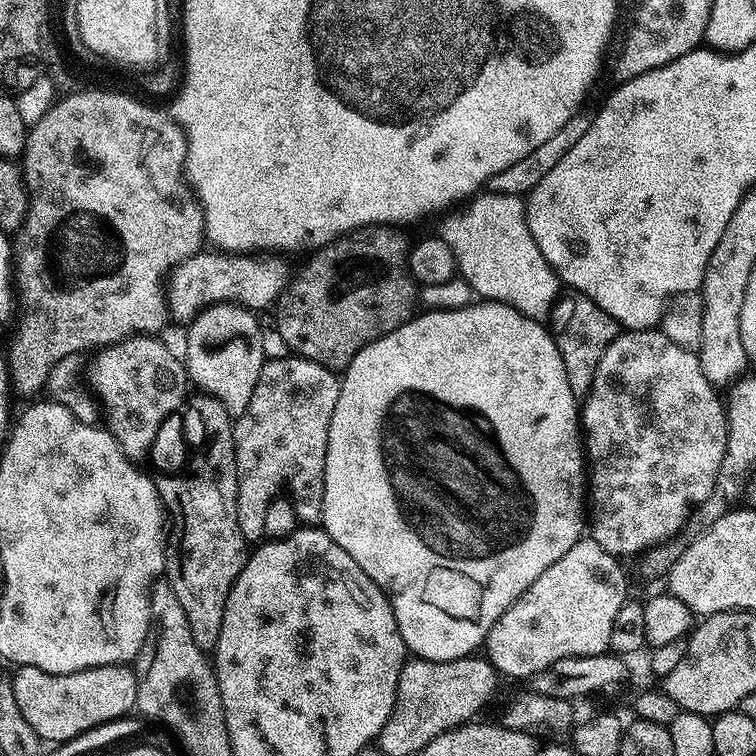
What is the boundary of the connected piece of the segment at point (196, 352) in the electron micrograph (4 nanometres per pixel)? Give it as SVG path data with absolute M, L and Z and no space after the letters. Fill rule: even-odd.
M212 304L203 308L187 325L188 341L184 344L182 359L189 381L195 387L197 384L203 395L222 402L233 418L239 418L246 406L250 406L254 386L258 386L258 374L262 374L266 359L264 336L256 316L253 309L240 304Z

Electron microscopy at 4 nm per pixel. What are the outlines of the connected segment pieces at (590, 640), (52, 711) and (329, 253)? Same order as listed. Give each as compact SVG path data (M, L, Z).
M581 538L578 542L574 542L574 546L570 546L570 550L566 550L566 554L562 554L562 558L558 558L558 562L554 562L554 566L550 566L550 570L542 570L542 574L538 578L534 578L532 585L505 610L502 618L498 618L498 622L494 622L494 626L490 630L486 641L486 649L488 648L486 659L491 662L497 673L501 677L528 676L528 678L535 678L539 672L554 666L554 662L558 662L562 658L605 655L609 651L610 629L614 627L614 618L618 615L618 610L622 610L622 606L629 599L628 580L624 577L624 568L620 564L623 563L606 550L602 550L602 546L598 546L598 542L594 542L590 538Z
M21 664L11 673L14 686L14 699L25 716L26 722L30 722L34 734L40 736L41 741L61 742L82 735L84 731L98 727L100 724L110 723L120 717L127 717L136 707L136 673L128 664L107 664L101 668L87 668L85 672L67 672L56 676L46 670L38 670L38 666Z
M386 224L357 228L355 232L331 240L309 255L312 257L301 266L297 276L295 273L289 279L274 305L276 328L289 353L305 356L323 368L343 370L358 354L358 350L412 319L418 308L418 285L412 279L408 266L410 240L400 232L403 231L399 227Z

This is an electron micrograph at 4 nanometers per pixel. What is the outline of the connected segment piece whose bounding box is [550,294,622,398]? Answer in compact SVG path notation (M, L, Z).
M564 294L552 308L550 331L562 354L562 366L566 366L566 382L570 382L570 390L574 390L577 398L587 396L598 370L598 362L602 362L602 354L606 354L610 342L620 335L620 325L610 318L610 314L606 314L606 310L602 310L602 306L598 306L598 302L579 294Z

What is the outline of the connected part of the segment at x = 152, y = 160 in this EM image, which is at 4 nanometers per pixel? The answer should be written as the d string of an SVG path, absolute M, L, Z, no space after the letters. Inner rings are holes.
M76 92L73 96L57 99L42 122L31 125L24 138L22 153L22 175L24 187L28 189L28 213L19 232L15 233L12 246L12 266L14 269L14 292L24 313L17 315L16 329L8 344L8 378L13 393L36 398L45 391L50 370L62 358L73 354L84 354L87 348L116 344L133 334L160 334L164 323L169 323L166 301L165 277L176 265L190 258L205 247L204 210L186 183L184 162L188 153L188 140L180 125L167 111L159 112L132 96L119 96L116 92Z

